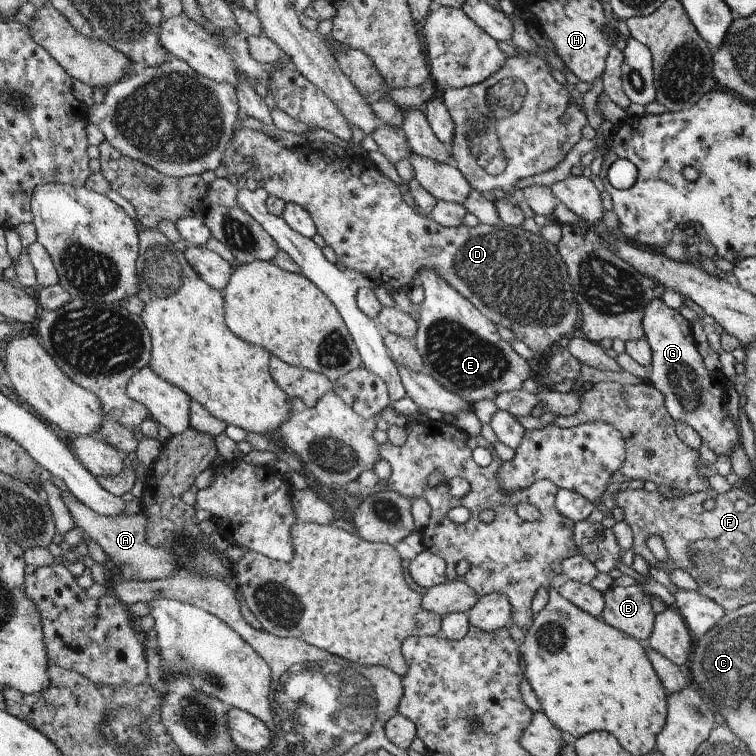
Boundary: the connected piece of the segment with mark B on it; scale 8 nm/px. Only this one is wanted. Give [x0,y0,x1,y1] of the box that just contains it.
[600,584,655,643]

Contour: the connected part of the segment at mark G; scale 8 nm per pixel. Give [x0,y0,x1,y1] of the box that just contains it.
[641,297,741,456]

